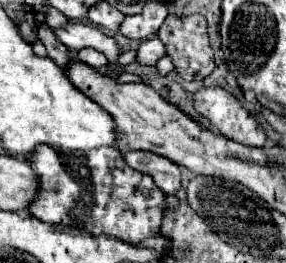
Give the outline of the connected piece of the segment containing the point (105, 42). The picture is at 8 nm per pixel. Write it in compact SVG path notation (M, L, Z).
M68 22L60 28L52 28L54 36L58 42L62 42L68 50L82 50L82 48L94 48L102 54L106 54L106 58L110 62L116 62L116 58L122 54L118 44L104 36L98 28L90 26L90 24L74 24L74 22Z

